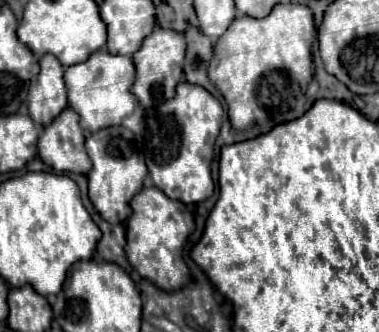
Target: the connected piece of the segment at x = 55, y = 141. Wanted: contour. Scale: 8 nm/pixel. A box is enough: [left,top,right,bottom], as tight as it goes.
[38,108,92,174]

